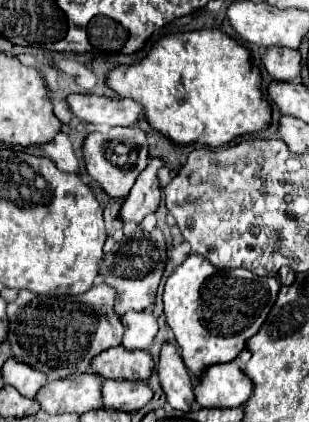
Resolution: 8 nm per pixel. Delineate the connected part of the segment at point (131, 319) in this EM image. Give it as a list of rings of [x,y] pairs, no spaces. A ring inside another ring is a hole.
[[[129,311],[123,317],[125,323],[125,337],[123,337],[123,345],[129,349],[147,349],[159,327],[157,327],[157,319],[153,317],[153,313],[147,311]]]

